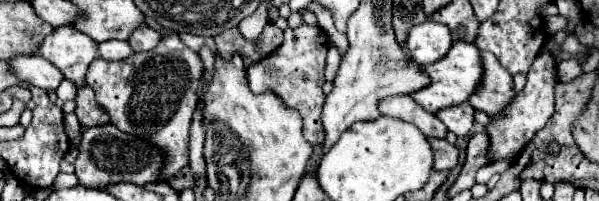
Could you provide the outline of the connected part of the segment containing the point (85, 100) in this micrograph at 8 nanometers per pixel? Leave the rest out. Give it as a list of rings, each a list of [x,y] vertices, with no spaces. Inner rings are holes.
[[[84,85],[78,89],[76,93],[76,111],[78,115],[78,121],[82,127],[94,127],[94,125],[106,125],[110,119],[108,119],[108,113],[102,111],[102,107],[96,105],[94,101],[94,91]]]

